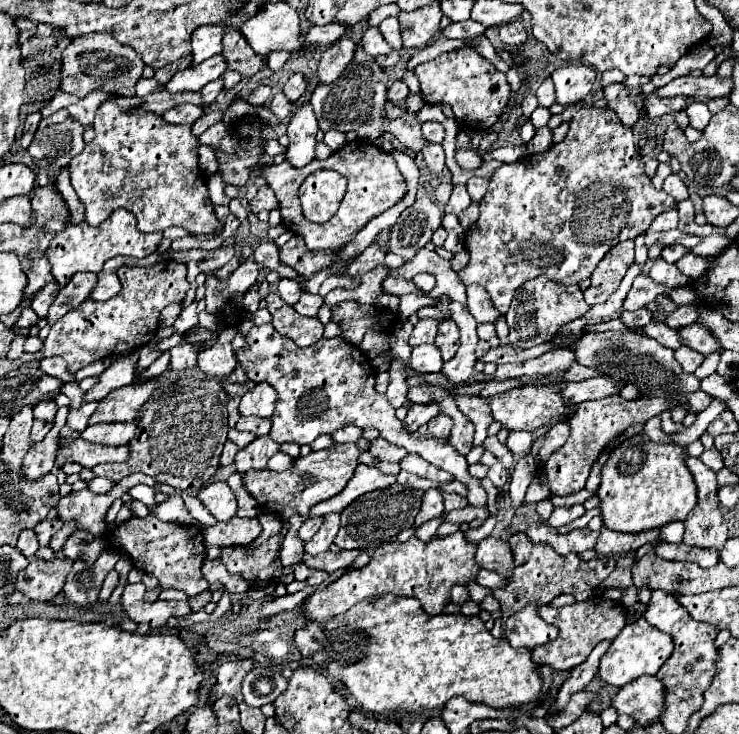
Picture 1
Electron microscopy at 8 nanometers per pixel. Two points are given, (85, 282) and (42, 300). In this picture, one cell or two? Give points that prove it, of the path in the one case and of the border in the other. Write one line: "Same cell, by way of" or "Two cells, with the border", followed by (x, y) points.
Two cells, with the border (46, 317), (49, 307), (51, 306), (51, 303), (55, 300), (55, 297), (57, 296), (60, 287)

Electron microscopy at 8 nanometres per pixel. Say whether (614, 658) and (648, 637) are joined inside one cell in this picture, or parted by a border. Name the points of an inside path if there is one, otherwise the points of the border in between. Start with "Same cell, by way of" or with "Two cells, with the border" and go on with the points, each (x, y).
Same cell, by way of (615, 657), (625, 655)

